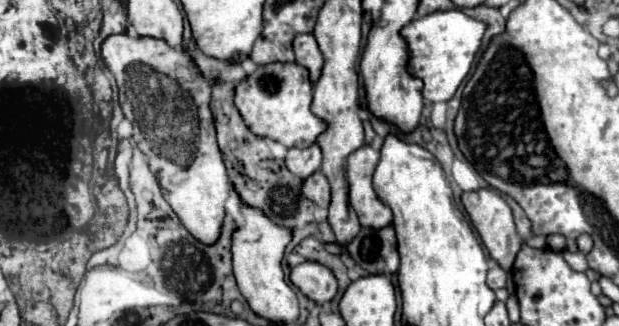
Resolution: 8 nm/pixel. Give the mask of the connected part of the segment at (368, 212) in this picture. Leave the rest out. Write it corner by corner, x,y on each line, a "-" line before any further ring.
369,144
361,146
347,158
347,182
349,182
349,204
359,216
361,226
385,228
391,224
391,208
381,202
371,186
373,170
379,162
379,152

